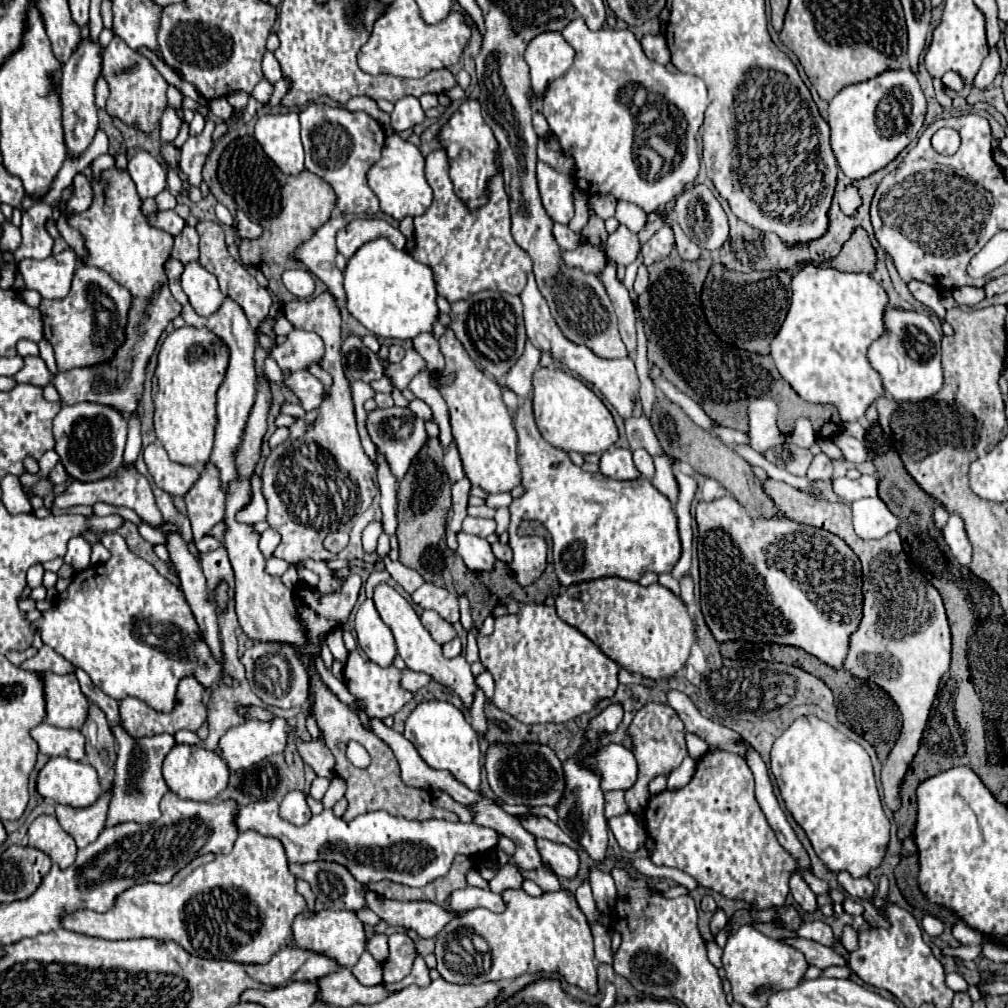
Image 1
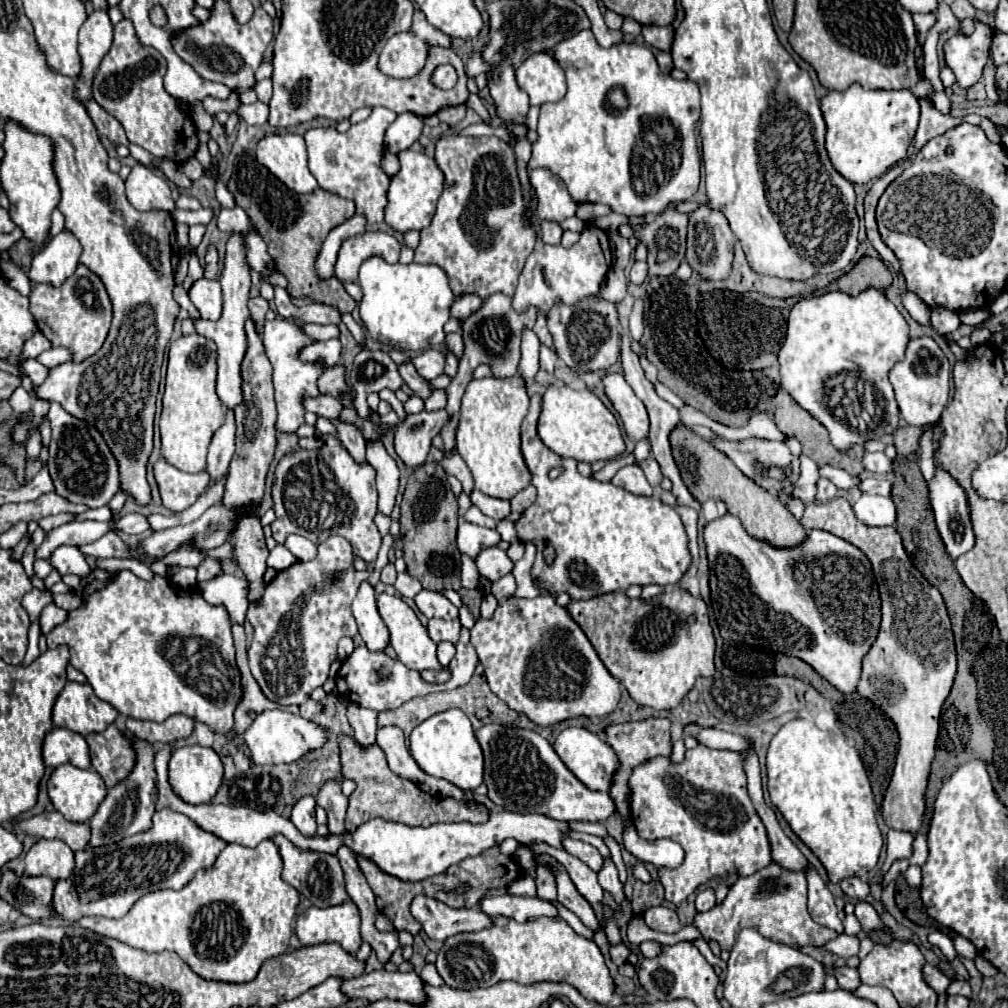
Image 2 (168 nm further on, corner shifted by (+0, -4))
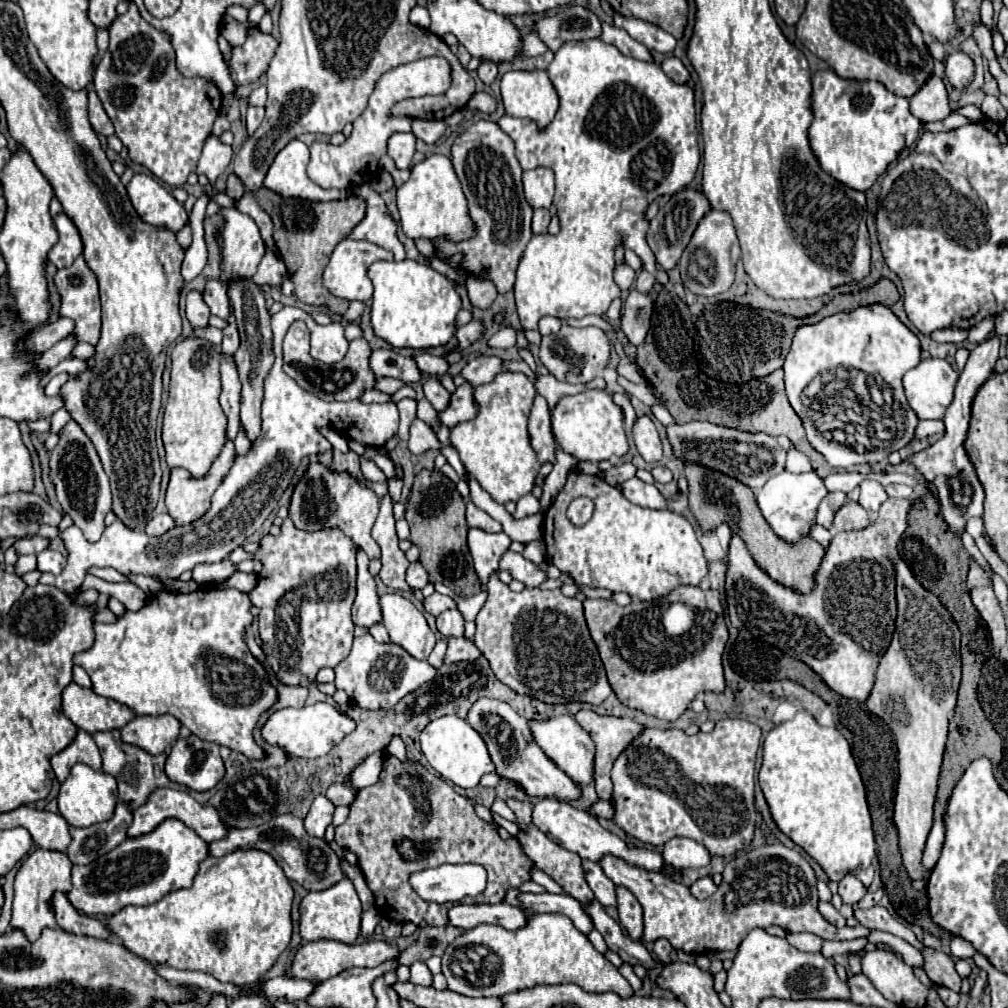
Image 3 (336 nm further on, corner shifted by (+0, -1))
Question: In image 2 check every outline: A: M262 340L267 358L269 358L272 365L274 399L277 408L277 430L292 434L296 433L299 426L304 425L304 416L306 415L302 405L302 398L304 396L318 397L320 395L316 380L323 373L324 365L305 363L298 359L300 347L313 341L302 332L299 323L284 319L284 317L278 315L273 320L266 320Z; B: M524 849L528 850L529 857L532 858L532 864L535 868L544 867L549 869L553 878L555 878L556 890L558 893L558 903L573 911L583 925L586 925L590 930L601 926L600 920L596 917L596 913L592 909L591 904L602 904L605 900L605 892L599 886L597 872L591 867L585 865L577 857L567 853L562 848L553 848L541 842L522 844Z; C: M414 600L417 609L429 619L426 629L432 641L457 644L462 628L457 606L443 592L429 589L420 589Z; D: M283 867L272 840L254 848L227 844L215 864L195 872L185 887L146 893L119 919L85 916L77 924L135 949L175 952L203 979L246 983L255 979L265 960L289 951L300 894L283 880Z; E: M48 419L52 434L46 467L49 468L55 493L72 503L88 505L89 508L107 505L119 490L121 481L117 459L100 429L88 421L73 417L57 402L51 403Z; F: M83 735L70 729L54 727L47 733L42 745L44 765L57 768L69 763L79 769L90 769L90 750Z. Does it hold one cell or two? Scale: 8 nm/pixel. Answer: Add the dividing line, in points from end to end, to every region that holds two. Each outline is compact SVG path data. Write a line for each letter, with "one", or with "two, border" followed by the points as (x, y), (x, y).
A: one
B: two, border (536, 844), (541, 851), (546, 851), (550, 854), (566, 870), (576, 890), (590, 904)
C: two, border (457, 618), (445, 620), (434, 617), (429, 619)
D: one
E: one
F: one

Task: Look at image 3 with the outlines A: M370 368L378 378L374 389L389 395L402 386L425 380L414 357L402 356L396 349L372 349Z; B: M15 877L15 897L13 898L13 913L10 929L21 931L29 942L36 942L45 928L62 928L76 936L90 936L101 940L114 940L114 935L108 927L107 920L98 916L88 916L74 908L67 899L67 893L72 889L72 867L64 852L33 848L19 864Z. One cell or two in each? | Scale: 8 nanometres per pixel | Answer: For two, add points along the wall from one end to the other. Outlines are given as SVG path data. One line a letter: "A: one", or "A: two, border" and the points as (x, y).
A: two, border (378, 379), (382, 376), (396, 377), (405, 385)
B: two, border (66, 895), (61, 891), (57, 891), (50, 899), (55, 921), (60, 926)

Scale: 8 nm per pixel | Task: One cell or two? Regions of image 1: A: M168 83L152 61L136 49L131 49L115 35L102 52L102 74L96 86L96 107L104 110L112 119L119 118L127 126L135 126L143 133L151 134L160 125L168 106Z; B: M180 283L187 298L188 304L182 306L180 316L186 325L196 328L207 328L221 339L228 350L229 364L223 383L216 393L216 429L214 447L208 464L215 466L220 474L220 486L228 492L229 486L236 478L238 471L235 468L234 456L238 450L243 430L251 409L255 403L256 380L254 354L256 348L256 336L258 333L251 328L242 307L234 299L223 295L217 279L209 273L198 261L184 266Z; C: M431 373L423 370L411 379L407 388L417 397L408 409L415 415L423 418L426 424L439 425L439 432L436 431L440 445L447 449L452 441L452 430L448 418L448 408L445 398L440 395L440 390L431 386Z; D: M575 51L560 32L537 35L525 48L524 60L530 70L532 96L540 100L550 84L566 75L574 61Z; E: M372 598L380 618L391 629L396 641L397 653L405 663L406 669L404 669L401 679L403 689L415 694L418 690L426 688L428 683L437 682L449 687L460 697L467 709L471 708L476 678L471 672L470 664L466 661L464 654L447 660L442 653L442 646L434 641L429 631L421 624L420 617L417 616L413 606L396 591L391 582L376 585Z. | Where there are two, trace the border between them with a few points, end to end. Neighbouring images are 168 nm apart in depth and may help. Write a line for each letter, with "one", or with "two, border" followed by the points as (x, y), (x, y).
A: two, border (101, 74), (108, 87), (104, 109)
B: two, border (227, 297), (207, 316), (198, 314), (188, 304)
C: two, border (417, 398), (420, 398), (430, 408), (433, 423)
D: one
E: two, border (406, 668), (426, 672), (432, 681)

